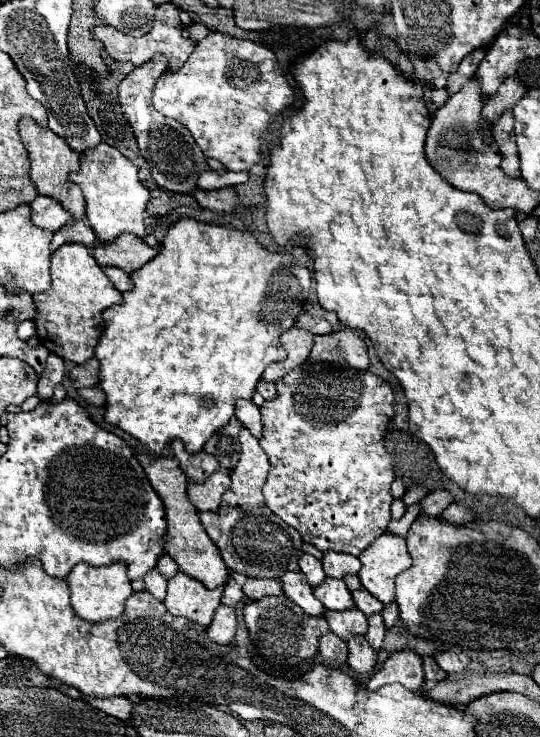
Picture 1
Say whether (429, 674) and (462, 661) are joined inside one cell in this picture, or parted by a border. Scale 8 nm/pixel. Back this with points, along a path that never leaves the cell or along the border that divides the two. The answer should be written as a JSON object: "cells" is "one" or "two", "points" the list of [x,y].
{"cells":"two","points":[[434,657],[436,659],[436,662],[438,663],[438,666],[442,670],[445,670],[449,675]]}

